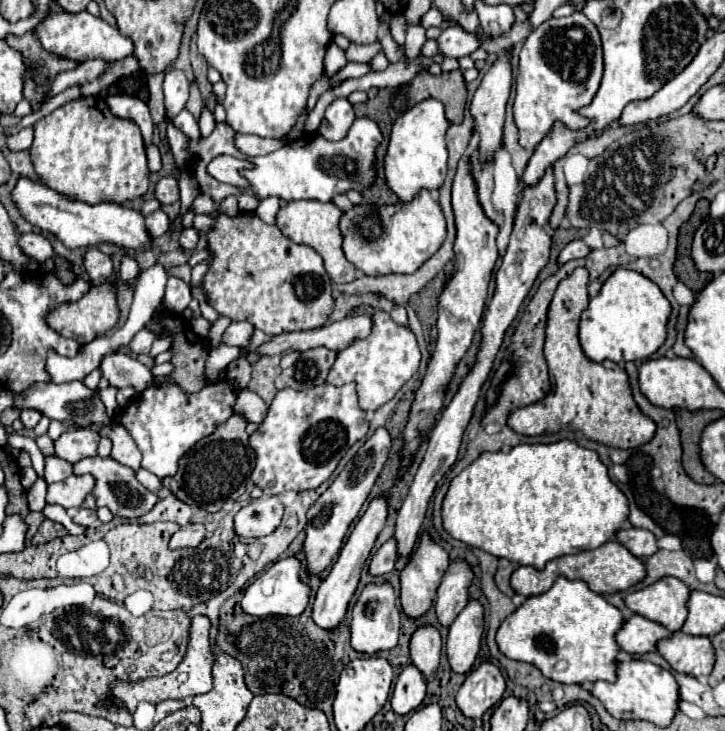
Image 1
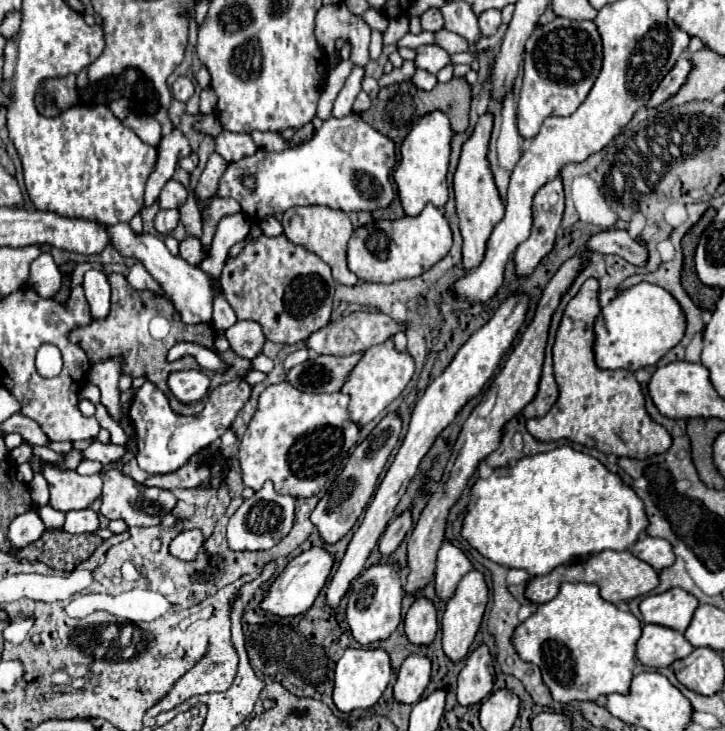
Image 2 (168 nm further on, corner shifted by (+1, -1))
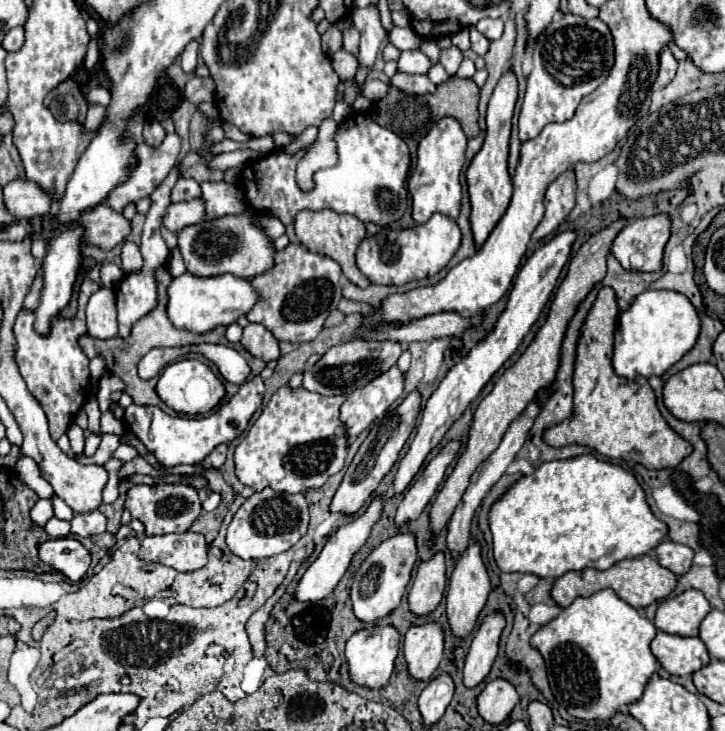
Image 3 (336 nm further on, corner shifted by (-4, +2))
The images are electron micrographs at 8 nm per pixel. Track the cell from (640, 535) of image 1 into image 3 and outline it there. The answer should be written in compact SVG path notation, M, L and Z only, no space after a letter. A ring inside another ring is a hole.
M663 540L657 544L657 548L653 550L657 562L671 570L673 574L681 576L691 568L691 560L693 560L693 550L685 544L677 544L671 540Z

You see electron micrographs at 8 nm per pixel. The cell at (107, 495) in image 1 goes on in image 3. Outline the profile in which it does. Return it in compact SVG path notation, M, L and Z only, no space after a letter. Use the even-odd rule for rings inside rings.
M131 486L123 504L125 510L131 512L133 518L145 524L147 536L155 534L169 534L169 532L185 532L201 514L201 496L191 486Z

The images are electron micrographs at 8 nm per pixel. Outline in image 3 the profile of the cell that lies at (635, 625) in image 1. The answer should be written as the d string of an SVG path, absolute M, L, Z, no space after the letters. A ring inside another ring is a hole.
M657 632L651 642L651 652L657 662L675 676L693 674L709 662L705 644L695 636L677 636L667 632Z

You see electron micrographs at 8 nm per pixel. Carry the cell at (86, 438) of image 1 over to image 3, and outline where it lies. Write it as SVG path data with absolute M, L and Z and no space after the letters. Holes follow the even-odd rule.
M121 444L115 452L113 452L113 458L117 458L117 460L123 460L123 462L127 462L127 460L133 460L137 456L137 450L131 446L131 444Z

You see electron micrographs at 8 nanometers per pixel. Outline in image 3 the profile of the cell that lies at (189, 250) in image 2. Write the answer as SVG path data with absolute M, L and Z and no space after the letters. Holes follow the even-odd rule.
M245 210L241 216L223 216L183 228L179 232L179 250L185 260L185 268L197 276L229 272L241 278L253 278L267 272L273 266L275 246L261 228L251 224L251 216L255 216L255 212Z

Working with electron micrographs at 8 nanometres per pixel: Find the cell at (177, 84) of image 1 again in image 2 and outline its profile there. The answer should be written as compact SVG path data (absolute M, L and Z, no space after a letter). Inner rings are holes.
M178 77L178 79L174 81L174 85L172 85L172 95L174 95L178 101L186 103L186 101L194 95L194 85L192 85L192 81L186 79L186 77Z

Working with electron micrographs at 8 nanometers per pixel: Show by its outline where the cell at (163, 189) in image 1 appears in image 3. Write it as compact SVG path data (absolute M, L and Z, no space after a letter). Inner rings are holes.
M179 178L171 190L171 202L185 202L199 198L199 184L193 178Z

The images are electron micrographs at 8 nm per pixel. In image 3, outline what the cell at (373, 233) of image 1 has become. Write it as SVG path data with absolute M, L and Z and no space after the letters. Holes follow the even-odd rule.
M433 214L425 224L407 230L383 228L375 236L367 236L357 248L357 268L373 284L407 284L411 280L421 280L433 276L447 266L461 244L461 232L453 218L445 214Z

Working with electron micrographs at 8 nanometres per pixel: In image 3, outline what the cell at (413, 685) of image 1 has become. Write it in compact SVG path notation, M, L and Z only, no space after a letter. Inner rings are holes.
M437 624L409 628L403 652L411 678L415 682L429 682L443 656L443 630Z

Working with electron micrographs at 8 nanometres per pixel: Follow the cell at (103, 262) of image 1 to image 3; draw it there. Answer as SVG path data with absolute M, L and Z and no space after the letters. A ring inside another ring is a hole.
M101 286L91 294L87 304L87 332L103 340L117 336L117 308L111 288Z

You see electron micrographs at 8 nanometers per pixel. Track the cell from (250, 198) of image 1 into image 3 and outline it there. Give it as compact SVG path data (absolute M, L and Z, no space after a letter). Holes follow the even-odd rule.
M203 182L203 202L205 202L205 220L215 220L229 214L243 214L245 202L237 200L237 186L227 182Z

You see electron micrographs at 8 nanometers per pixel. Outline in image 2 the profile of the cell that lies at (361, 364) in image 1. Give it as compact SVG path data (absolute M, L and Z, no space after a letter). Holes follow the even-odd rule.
M392 341L368 349L360 359L360 363L354 367L352 375L348 377L348 383L344 383L342 387L342 393L350 395L350 405L348 405L350 419L358 427L370 423L404 391L412 375L414 375L414 359L408 353L398 353Z

